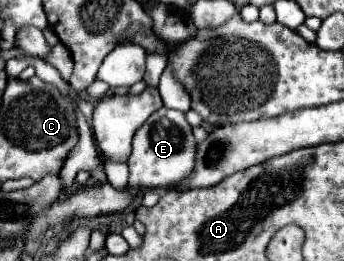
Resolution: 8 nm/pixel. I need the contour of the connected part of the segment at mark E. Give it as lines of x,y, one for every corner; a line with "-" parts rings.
160,108
154,112
134,134
132,152
128,156
130,180
128,184
134,188
168,188
186,178
194,168
196,156
196,140
192,136
192,126
186,122
184,112

